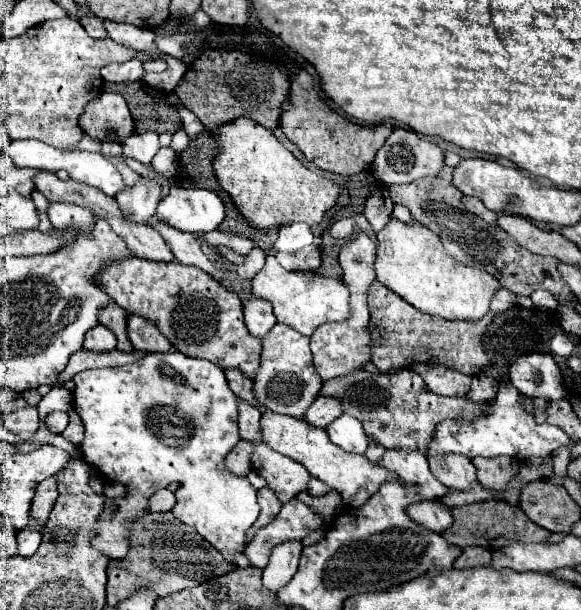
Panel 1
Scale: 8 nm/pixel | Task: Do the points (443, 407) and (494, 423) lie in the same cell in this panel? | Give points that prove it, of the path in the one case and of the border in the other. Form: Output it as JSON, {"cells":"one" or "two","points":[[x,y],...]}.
{"cells":"two","points":[[426,453],[428,452],[430,441],[433,439],[434,429],[442,421],[448,419],[476,420],[488,411],[491,402]]}

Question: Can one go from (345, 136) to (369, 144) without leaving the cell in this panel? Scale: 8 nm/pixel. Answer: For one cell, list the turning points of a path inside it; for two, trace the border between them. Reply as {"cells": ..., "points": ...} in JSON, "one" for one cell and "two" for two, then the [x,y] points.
{"cells":"one","points":[[357,138]]}

